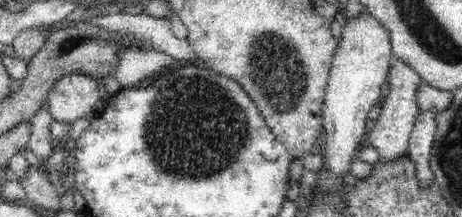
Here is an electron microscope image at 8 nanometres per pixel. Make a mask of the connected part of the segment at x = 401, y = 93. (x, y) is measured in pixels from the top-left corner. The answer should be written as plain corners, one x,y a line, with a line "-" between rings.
393,59
387,78
390,83
389,94
380,106
382,113
377,119
373,129
368,131
368,140
380,152
380,160
393,161
400,156
406,156
409,138
415,126
416,116
419,114
416,107
416,91
421,78
399,59

